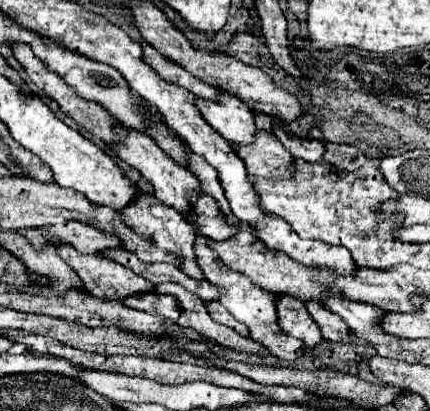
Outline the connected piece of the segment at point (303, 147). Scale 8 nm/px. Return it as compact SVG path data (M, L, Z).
M274 128L274 134L280 138L280 142L284 144L284 148L294 156L294 158L302 158L306 162L316 162L320 158L324 158L326 152L326 144L322 140L300 140L300 138L290 138L288 132Z

